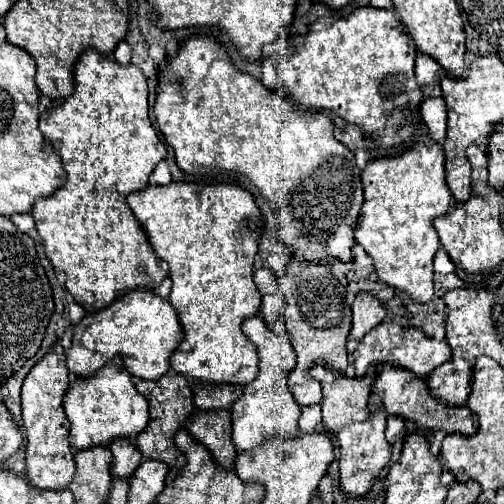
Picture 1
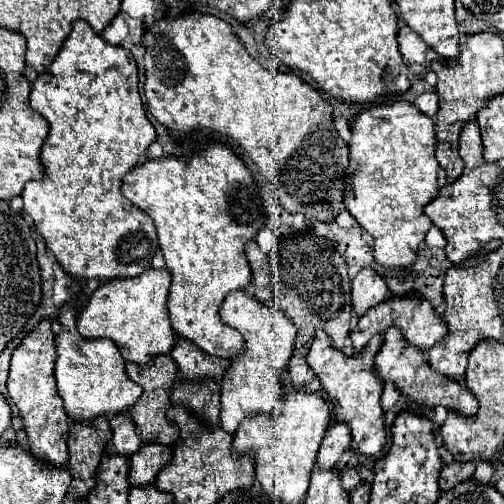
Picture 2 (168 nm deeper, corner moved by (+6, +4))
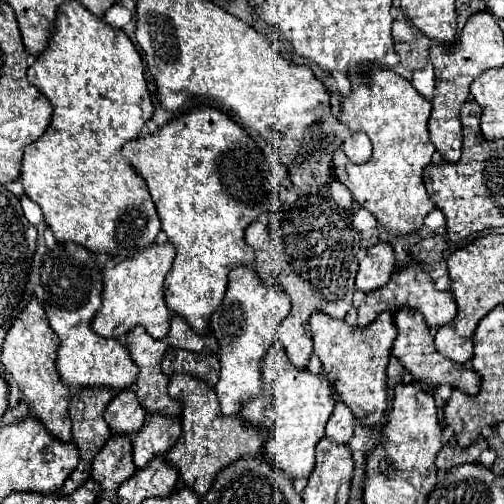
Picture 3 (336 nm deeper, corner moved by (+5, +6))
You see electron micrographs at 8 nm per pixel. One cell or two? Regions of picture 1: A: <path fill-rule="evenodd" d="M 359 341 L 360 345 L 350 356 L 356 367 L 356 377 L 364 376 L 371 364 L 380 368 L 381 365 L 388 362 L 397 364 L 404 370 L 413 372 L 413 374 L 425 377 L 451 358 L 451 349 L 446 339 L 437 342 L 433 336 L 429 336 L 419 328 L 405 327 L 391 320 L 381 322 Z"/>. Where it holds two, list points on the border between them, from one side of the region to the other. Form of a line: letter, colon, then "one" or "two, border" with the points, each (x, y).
A: one

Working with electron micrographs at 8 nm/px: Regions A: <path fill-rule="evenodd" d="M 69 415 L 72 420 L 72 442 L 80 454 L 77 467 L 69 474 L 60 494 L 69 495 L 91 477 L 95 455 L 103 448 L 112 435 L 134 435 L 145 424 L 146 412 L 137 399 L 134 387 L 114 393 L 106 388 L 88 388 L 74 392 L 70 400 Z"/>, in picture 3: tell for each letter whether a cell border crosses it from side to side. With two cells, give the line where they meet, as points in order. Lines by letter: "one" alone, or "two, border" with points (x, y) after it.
A: two, border (114, 393), (104, 408), (103, 413), (103, 419), (112, 434)

